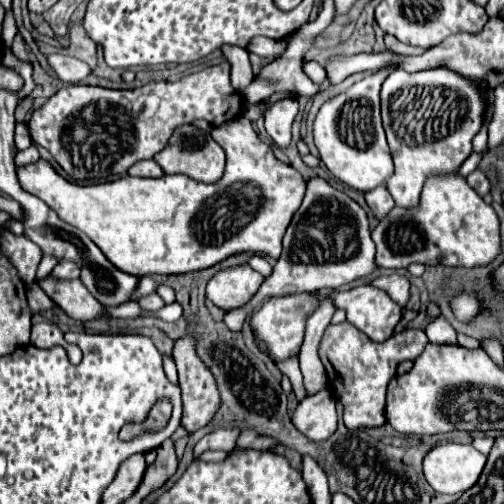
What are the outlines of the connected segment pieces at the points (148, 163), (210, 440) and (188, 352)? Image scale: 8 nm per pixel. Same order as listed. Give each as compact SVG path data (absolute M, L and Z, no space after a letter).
M140 160L128 170L130 176L142 176L142 178L160 178L164 172L154 160Z
M214 430L210 434L206 434L194 448L194 458L198 460L198 456L206 450L224 450L224 452L232 452L236 446L236 438L240 432L236 430Z
M184 336L174 344L174 362L176 362L176 368L178 368L182 402L184 402L182 424L188 432L194 432L194 430L206 426L208 420L212 420L212 416L214 416L214 412L220 404L218 392L216 392L216 382L212 380L212 374L208 372L208 368L204 368L204 362L196 356L194 344L196 344L196 336Z

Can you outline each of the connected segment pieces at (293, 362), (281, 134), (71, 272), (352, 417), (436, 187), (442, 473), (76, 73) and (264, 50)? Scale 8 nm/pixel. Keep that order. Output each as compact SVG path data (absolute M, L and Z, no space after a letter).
M290 356L286 360L280 360L276 362L276 368L290 378L292 382L292 388L294 388L294 394L298 400L302 400L306 396L304 392L304 386L302 386L302 374L300 374L300 364L298 364L298 356Z
M288 98L276 102L264 116L266 132L280 148L288 148L292 142L292 122L296 114L298 114L298 100Z
M60 262L60 264L54 266L50 276L56 278L56 280L74 280L74 278L80 276L80 270L72 262Z
M348 322L330 324L324 330L318 354L326 368L332 394L344 406L344 424L348 428L372 428L386 422L386 388L392 376L396 376L396 366L404 360L414 360L426 344L428 338L424 330L418 328L406 328L402 332L396 332L384 342L368 340L368 336L364 336L360 330L356 330L356 326Z
M440 176L424 184L416 210L394 210L378 222L372 232L376 244L376 266L406 268L412 262L442 266L488 266L500 254L500 220L462 176Z
M440 444L424 458L424 476L440 494L462 494L472 488L486 464L486 456L470 444Z
M48 54L46 60L48 60L50 68L58 74L58 78L68 84L76 84L92 72L92 68L86 62L66 56L66 54Z
M254 38L248 44L248 52L254 52L258 56L278 56L286 50L286 42L282 40L268 40L268 38Z

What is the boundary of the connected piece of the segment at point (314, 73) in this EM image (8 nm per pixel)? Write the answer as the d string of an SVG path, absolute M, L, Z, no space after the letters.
M306 62L306 64L302 66L302 70L310 76L310 80L314 80L314 82L318 82L318 84L322 84L322 82L326 80L326 70L324 70L318 62Z

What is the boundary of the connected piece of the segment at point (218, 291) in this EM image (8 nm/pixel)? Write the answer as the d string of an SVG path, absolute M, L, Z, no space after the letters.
M248 264L220 270L212 276L206 288L206 296L222 310L244 306L262 284L264 276L252 270Z

